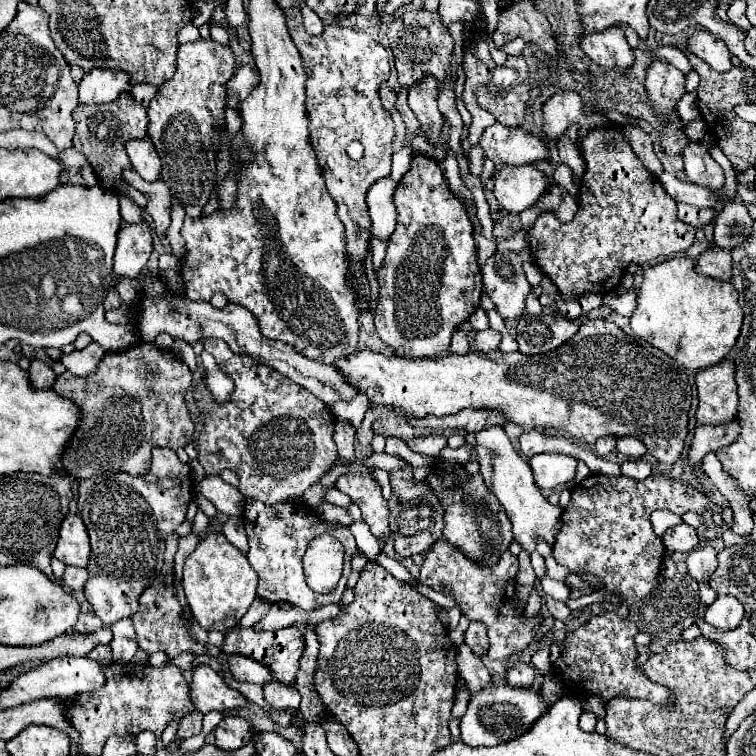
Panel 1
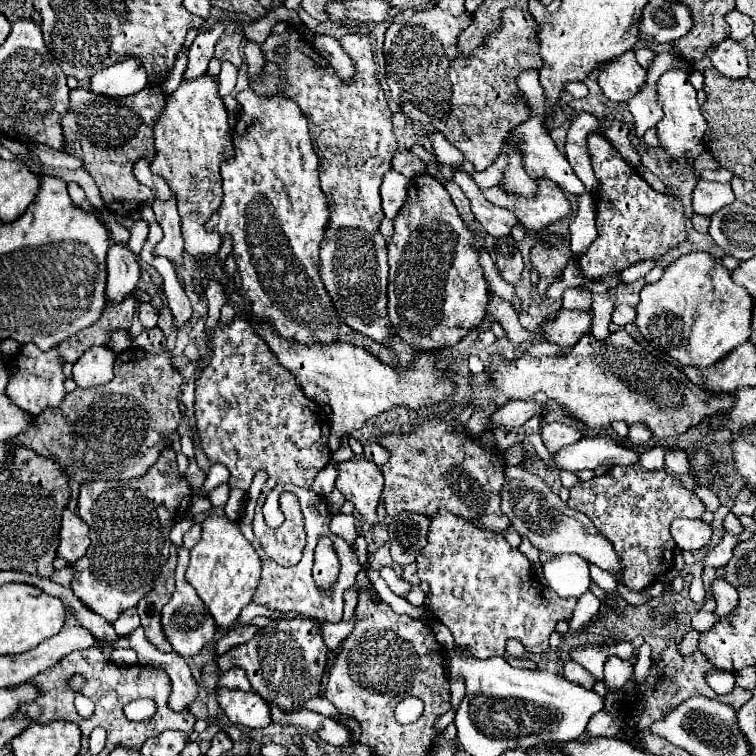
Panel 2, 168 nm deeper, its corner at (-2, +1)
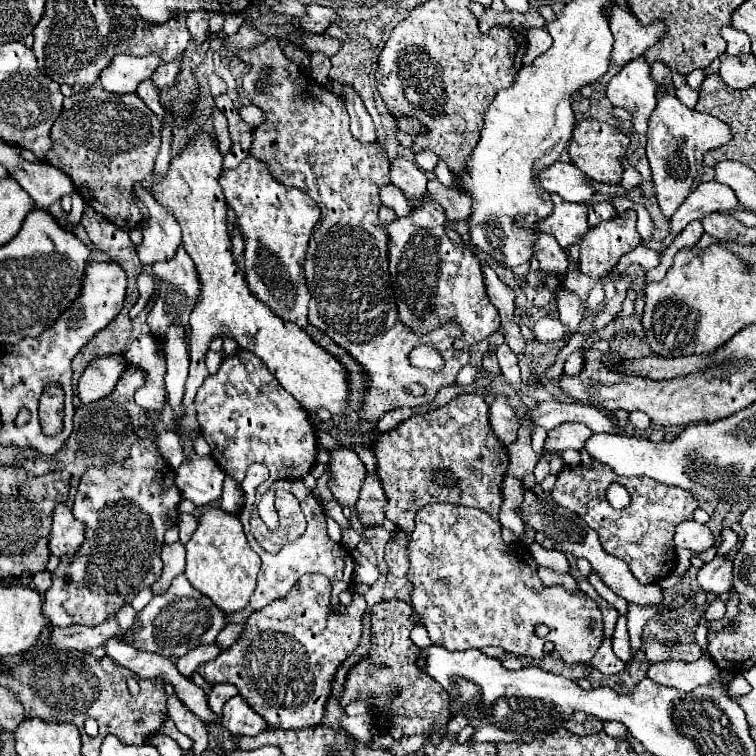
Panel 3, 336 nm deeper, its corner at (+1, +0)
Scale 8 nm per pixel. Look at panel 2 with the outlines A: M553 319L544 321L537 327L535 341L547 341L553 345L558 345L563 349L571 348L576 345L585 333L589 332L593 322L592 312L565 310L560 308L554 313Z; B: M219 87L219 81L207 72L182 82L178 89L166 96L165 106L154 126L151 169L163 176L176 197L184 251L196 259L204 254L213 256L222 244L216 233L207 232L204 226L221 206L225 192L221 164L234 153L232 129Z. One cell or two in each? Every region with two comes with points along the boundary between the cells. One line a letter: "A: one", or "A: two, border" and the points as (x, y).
A: one
B: one

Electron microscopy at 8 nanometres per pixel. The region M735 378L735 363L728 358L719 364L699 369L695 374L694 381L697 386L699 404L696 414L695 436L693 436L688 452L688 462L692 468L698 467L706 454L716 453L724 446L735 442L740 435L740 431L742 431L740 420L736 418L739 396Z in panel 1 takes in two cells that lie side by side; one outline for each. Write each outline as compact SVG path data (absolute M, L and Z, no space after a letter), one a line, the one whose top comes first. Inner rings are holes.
M726 358L719 364L699 369L695 384L699 398L696 424L726 424L738 414L735 363Z
M731 419L726 424L702 424L695 428L695 436L688 452L688 462L692 468L698 467L708 453L716 453L724 446L735 442L742 431L740 420Z

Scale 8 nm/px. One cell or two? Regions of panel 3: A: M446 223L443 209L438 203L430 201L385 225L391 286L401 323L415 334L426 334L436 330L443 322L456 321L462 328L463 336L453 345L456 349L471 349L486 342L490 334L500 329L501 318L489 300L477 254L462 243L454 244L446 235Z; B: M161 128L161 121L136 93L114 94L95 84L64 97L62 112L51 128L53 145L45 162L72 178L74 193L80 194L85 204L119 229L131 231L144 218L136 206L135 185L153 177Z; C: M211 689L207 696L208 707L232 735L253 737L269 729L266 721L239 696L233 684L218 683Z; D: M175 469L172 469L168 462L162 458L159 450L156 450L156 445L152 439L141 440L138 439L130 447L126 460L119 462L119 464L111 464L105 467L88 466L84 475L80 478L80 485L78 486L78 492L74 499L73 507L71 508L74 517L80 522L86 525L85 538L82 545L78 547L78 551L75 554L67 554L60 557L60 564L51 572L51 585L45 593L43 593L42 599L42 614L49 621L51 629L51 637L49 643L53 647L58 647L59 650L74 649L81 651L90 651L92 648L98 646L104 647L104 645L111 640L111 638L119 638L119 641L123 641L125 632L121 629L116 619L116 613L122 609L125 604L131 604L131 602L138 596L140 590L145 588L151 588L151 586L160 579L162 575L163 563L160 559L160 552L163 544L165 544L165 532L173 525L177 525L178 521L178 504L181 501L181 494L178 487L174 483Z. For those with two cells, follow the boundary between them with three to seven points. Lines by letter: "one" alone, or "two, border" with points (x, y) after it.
A: one
B: one
C: two, border (238, 695), (233, 695), (223, 705), (222, 715), (219, 720)
D: two, border (114, 617), (110, 616), (98, 625), (75, 624), (66, 627), (54, 626), (52, 628)

